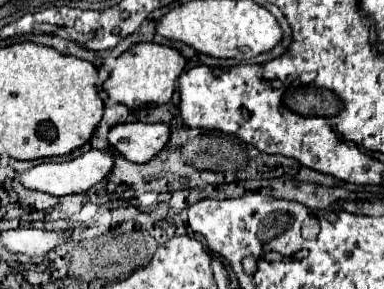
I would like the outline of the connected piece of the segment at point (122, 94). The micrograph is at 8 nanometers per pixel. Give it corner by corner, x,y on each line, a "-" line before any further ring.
137,43
129,51
125,51
113,65
109,81
105,81
105,91
109,97
117,103
127,105
129,109
135,107
155,107
161,103
167,103
175,89
177,89
177,79
183,73
187,65
187,59
183,57
181,51
167,47
167,45
157,45
157,43

